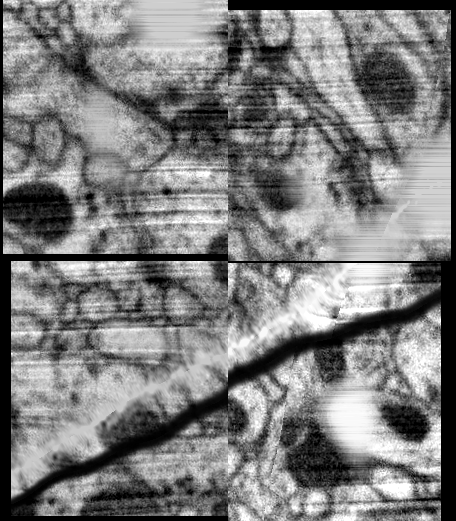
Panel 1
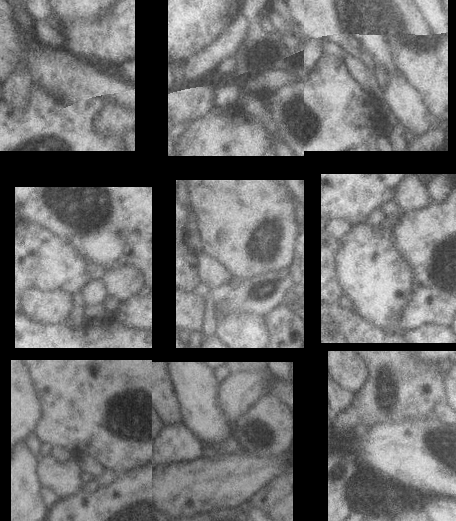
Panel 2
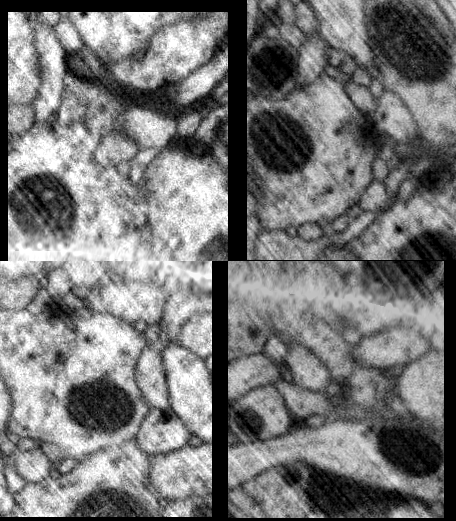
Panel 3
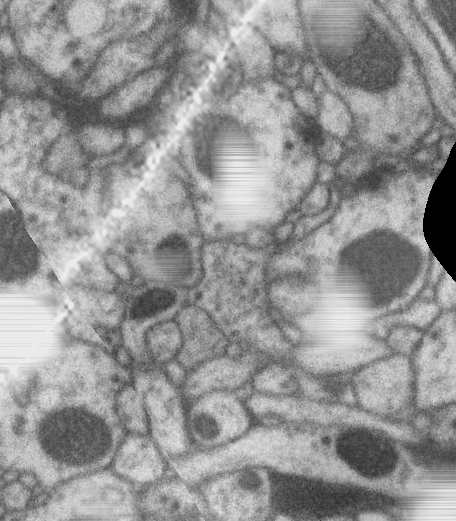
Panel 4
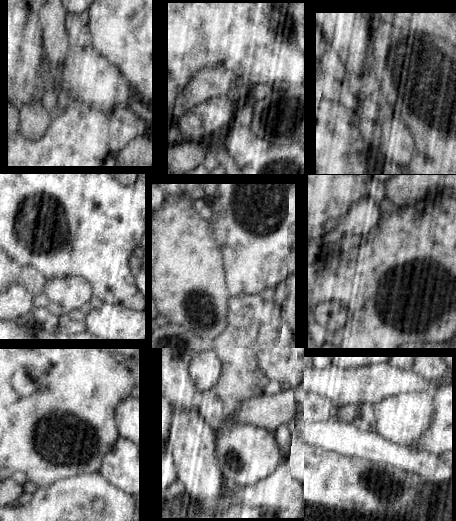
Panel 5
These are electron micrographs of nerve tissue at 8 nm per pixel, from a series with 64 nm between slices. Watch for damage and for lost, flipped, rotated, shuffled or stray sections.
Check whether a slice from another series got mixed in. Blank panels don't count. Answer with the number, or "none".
none

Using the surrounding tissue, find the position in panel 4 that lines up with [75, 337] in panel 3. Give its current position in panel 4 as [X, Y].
[49, 367]

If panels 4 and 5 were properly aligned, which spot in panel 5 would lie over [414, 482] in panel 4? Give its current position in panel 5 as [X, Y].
[428, 518]

